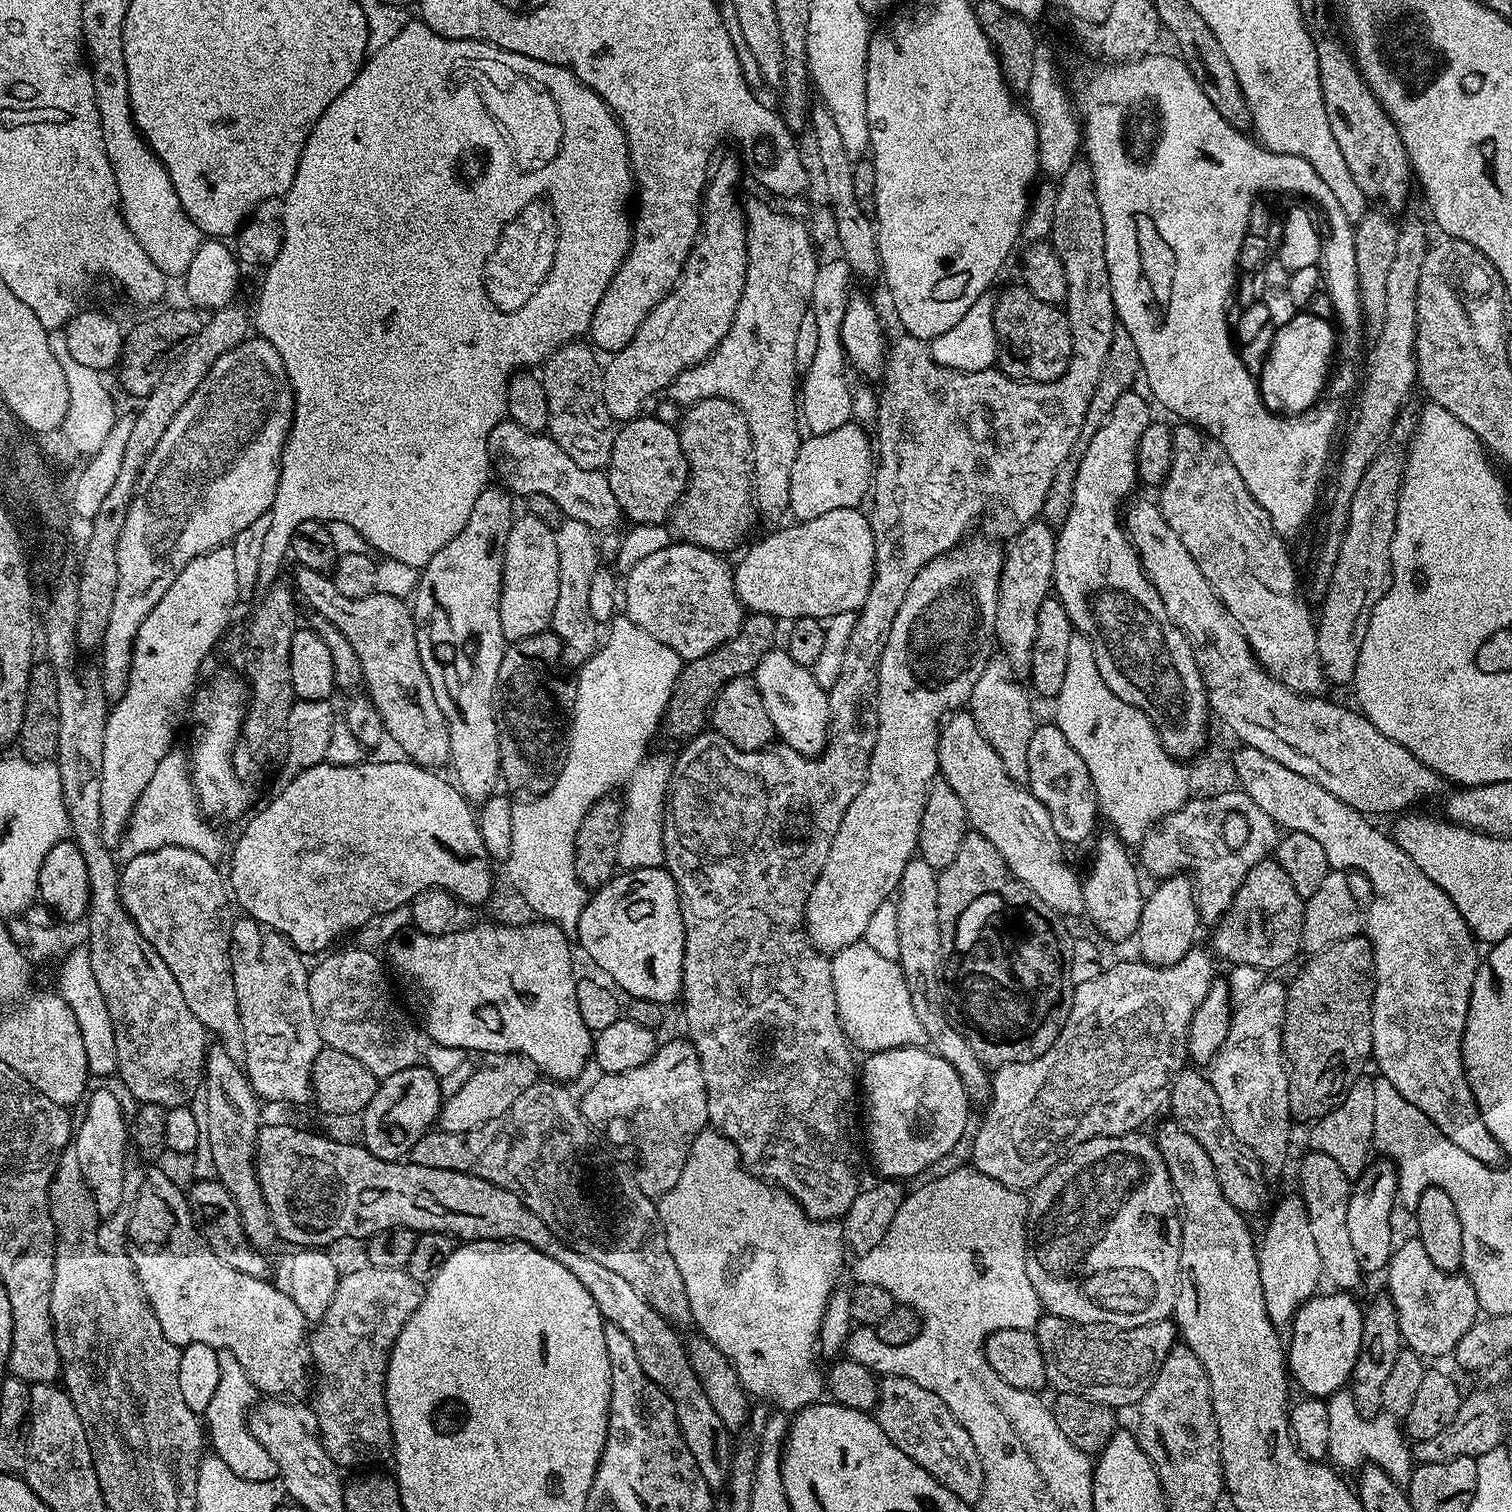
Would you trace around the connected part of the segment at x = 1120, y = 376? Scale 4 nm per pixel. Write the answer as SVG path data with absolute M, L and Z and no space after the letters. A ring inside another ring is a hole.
M1117 323L1114 334L1110 338L1110 350L1106 350L1106 362L1102 362L1102 374L1098 378L1098 386L1094 390L1094 398L1090 398L1090 406L1086 410L1086 418L1082 422L1082 430L1074 442L1072 452L1066 458L1066 462L1062 462L1062 466L1058 466L1058 474L1054 474L1054 482L1050 482L1050 490L1046 494L1043 510L1043 515L1049 521L1063 521L1064 515L1067 514L1068 508L1072 505L1074 478L1078 474L1078 466L1082 462L1082 454L1086 450L1090 438L1094 438L1096 431L1104 424L1104 419L1108 417L1108 412L1114 410L1114 402L1118 402L1118 398L1122 398L1122 394L1129 392L1135 385L1132 383L1135 382L1136 376L1138 380L1141 372L1138 346L1134 346L1134 338L1130 338L1130 333L1126 330L1126 326Z

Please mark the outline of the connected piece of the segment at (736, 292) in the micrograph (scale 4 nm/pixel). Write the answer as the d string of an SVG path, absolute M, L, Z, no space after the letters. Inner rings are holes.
M724 156L721 160L719 157L704 185L704 198L698 209L700 232L678 282L670 294L654 306L632 341L615 353L603 369L604 402L616 422L627 422L641 415L643 408L640 407L655 392L663 393L682 370L701 364L719 346L722 338L726 338L730 322L734 322L746 282L748 221L744 219L741 197L736 197L742 164L733 156ZM684 286L690 290L698 288L698 294L702 292L706 296L702 296L702 302L694 302L696 298L692 298L692 306L688 308L684 306L686 302L682 302Z

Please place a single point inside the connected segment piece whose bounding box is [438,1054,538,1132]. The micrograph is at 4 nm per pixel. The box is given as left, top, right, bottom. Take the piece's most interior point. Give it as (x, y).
(486, 1094)

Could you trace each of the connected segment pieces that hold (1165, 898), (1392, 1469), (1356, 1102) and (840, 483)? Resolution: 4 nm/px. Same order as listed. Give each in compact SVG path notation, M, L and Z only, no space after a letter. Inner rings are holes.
M1177 874L1159 881L1153 892L1147 893L1142 906L1142 918L1134 937L1140 947L1139 959L1159 968L1178 962L1197 943L1196 927L1201 927L1200 910L1196 907L1194 884L1187 875Z
M1348 1390L1335 1392L1334 1395L1327 1397L1326 1403L1330 1414L1330 1446L1327 1459L1337 1469L1356 1470L1361 1467L1362 1462L1371 1462L1386 1470L1386 1474L1393 1476L1396 1481L1407 1481L1414 1467L1414 1452L1397 1417L1387 1414L1365 1416Z
M1358 1078L1349 1086L1343 1100L1327 1114L1311 1125L1311 1147L1317 1152L1334 1158L1338 1166L1349 1178L1361 1176L1370 1163L1368 1152L1373 1151L1372 1135L1374 1134L1374 1086L1372 1080Z
M849 422L842 426L838 426L836 430L832 430L829 433L818 433L816 435L809 435L807 439L803 441L798 450L798 454L794 458L794 466L790 470L790 502L788 503L791 515L796 515L797 521L809 520L810 518L818 518L818 514L830 514L830 510L842 510L843 508L855 508L861 502L860 499L867 497L870 492L870 485L874 480L874 448L868 445L869 433L865 429L861 428L855 422Z

